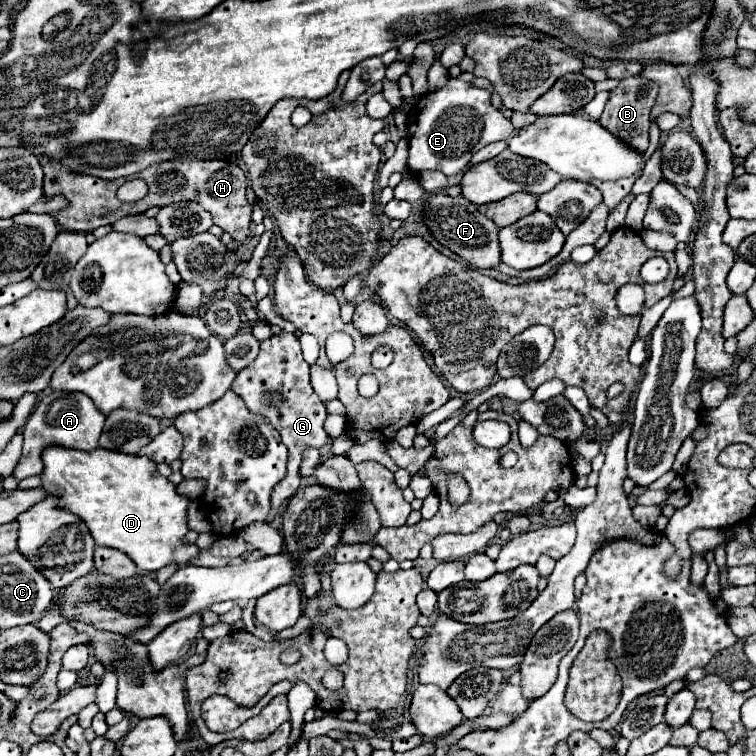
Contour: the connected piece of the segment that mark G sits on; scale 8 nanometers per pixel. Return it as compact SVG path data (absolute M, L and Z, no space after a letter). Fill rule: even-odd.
M281 332L281 334L275 334L271 336L269 340L263 340L261 342L261 352L257 356L257 360L239 370L233 384L231 384L231 390L237 392L247 408L253 412L253 414L261 414L265 416L273 428L281 434L281 440L283 444L289 448L289 464L287 464L287 476L281 480L281 484L277 484L277 488L273 490L273 512L269 514L269 520L273 520L277 508L287 500L291 498L299 484L301 484L301 474L299 474L299 466L301 466L301 458L303 458L303 452L307 448L321 448L325 444L329 444L333 438L325 432L323 424L325 424L325 418L327 418L327 408L325 404L319 400L319 396L313 392L311 384L309 384L309 364L303 360L303 354L301 354L301 344L299 340L293 336L293 334L287 334L287 332ZM261 392L279 392L285 403L281 406L267 406L261 404Z

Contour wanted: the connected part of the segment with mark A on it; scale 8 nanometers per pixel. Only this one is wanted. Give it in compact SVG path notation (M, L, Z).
M51 392L43 396L43 400L37 404L35 412L29 416L27 424L23 426L23 456L15 468L15 476L27 478L33 474L43 472L43 460L41 454L47 446L63 446L63 448L75 448L75 450L95 450L99 434L103 430L105 416L95 408L93 400L81 392Z

